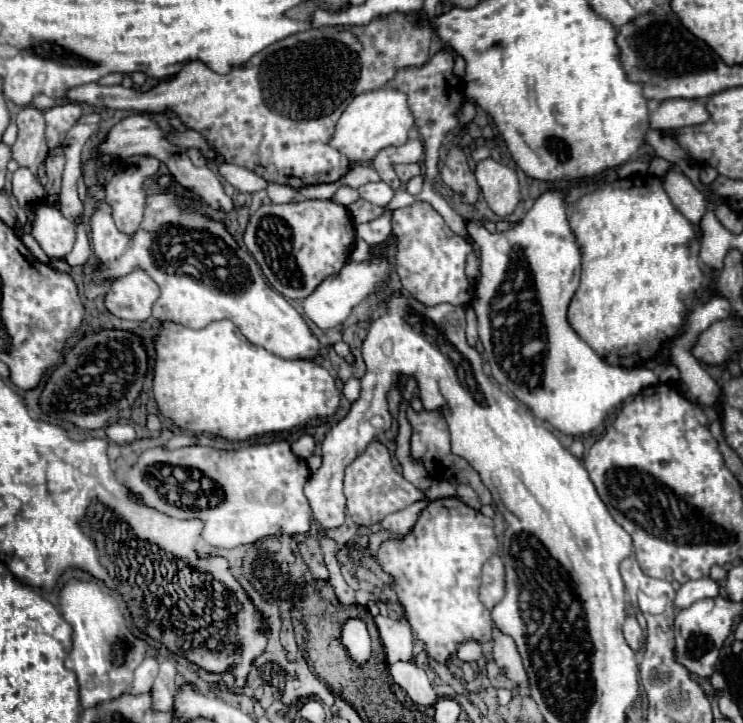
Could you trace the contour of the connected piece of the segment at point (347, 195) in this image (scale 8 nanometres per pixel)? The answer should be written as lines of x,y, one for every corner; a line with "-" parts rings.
342,185
342,187
338,187
338,191
334,193
332,201
340,203
340,205
348,205
348,203
352,203
356,197
358,197
358,191
356,191
356,189
350,189
348,185

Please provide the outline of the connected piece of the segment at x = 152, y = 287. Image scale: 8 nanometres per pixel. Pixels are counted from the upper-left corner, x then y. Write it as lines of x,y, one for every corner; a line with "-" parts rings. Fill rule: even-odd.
134,271
112,283
104,297
104,305
112,315
120,319
146,321
158,295
160,291
156,283
144,271

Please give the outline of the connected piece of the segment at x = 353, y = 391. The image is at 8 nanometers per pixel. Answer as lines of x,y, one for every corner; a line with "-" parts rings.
350,379
350,381
347,381
343,386
343,394
345,397
353,403
358,399
358,395
360,395
360,381
358,379

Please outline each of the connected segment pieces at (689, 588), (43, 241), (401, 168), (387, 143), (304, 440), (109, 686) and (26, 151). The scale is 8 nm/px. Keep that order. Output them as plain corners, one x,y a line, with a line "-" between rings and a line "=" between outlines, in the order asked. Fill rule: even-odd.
704,577
704,579
696,579
696,581
688,581
688,583
680,585
674,605
678,609
684,609
684,607
690,607
694,601
700,601
706,597
716,597
716,595
718,595
718,583
712,581
710,577
=
40,205
34,211
30,235
38,241
38,245
50,259
70,253
76,239
72,221
68,221
60,211
46,205
=
416,163
414,165
394,165
394,171
402,183
408,183
410,177
420,173
420,165
416,165
=
384,87
354,97
354,101
346,107
342,117
338,119
336,133
330,145
340,153
344,153
348,159
354,159
358,163
370,163
380,149
404,145
412,129
414,129
414,115
410,113
406,93
394,87
=
302,435
298,441
292,443
292,449
294,449
294,455
308,459
314,453
314,439
310,435
=
72,577
60,589
58,603
62,617
72,625
72,651
66,657
66,667
78,677
82,707
94,707
130,691
134,669
144,661
148,645
130,631
122,609
122,597
98,579
82,581
=
26,105
20,109
16,125
18,125
18,139
12,145
12,159
16,159
20,167
26,167
34,175
38,175
40,165
44,165
50,153
46,143
44,113
32,105

